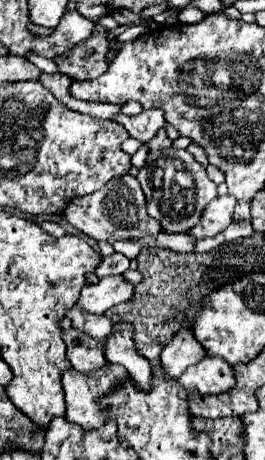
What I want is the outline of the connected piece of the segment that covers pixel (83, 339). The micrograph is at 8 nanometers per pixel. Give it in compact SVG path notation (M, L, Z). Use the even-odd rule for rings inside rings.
M68 328L62 330L62 340L66 342L66 356L72 368L76 368L78 372L92 372L106 364L104 348L86 332Z

